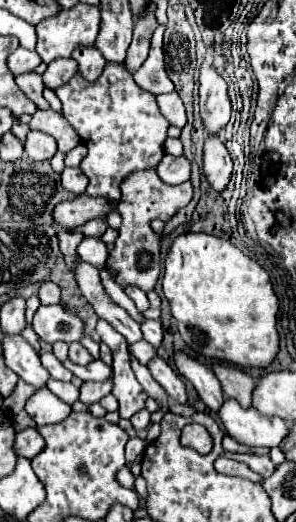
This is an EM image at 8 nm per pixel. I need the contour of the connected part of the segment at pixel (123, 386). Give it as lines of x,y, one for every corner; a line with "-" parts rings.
98,320
96,332
100,334
102,342
108,344
108,348
112,350
112,356
114,356
112,394
120,402
120,418
132,418
136,412
140,412
144,408
148,394
142,390
142,386
138,386
138,380
134,378
134,372
130,366
128,342
106,320

